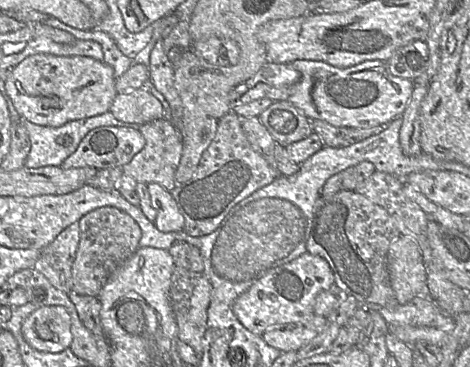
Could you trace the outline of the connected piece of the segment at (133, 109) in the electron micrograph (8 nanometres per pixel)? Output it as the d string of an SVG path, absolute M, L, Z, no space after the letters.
M143 87L118 93L109 111L122 122L139 125L161 119L164 115L162 103Z

